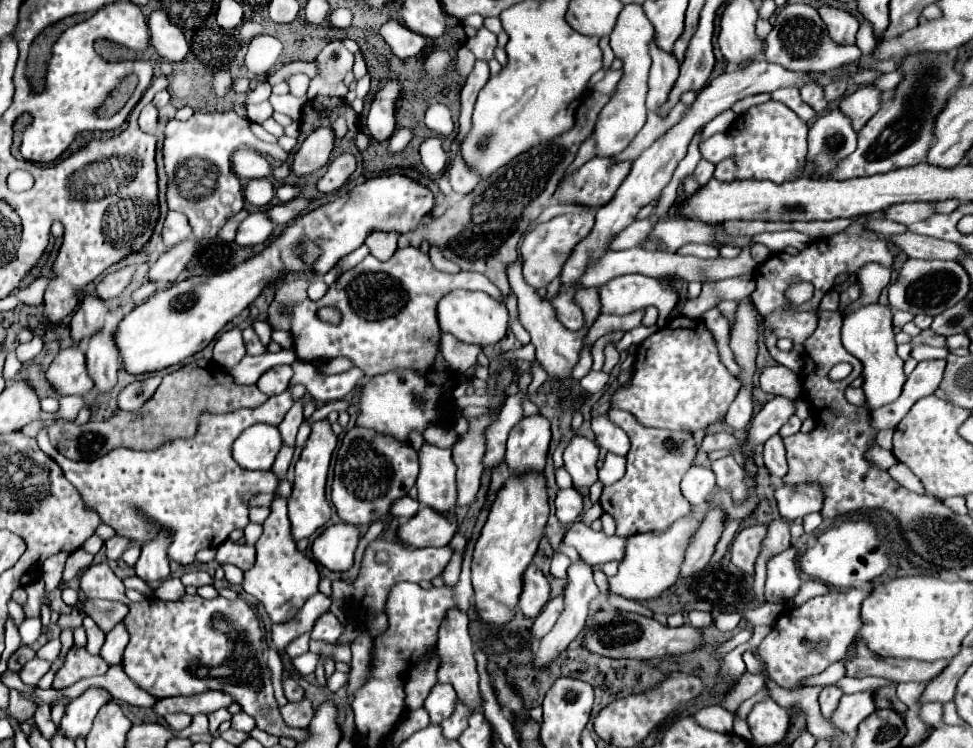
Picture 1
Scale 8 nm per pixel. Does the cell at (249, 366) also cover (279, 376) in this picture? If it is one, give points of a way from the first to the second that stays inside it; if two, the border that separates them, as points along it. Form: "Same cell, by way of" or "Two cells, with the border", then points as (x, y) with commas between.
Two cells, with the border (257, 384), (258, 379), (260, 379), (260, 377), (264, 373), (266, 373), (266, 371), (269, 371), (270, 369), (277, 367), (278, 365), (292, 366)

